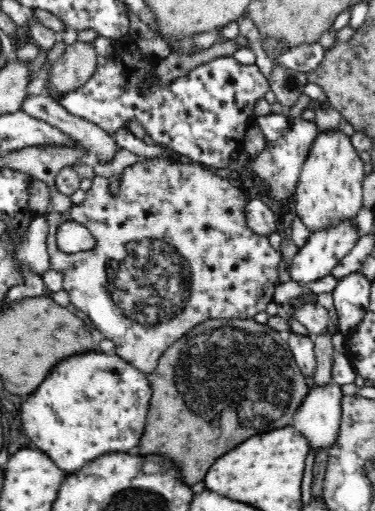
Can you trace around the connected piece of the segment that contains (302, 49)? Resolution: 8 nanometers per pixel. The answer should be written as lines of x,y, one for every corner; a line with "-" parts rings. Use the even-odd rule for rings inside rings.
313,42
301,44
301,46
295,46
285,51
274,60
274,64
280,64
285,68
292,68
297,72
308,75
321,64
324,56
325,47
318,42

